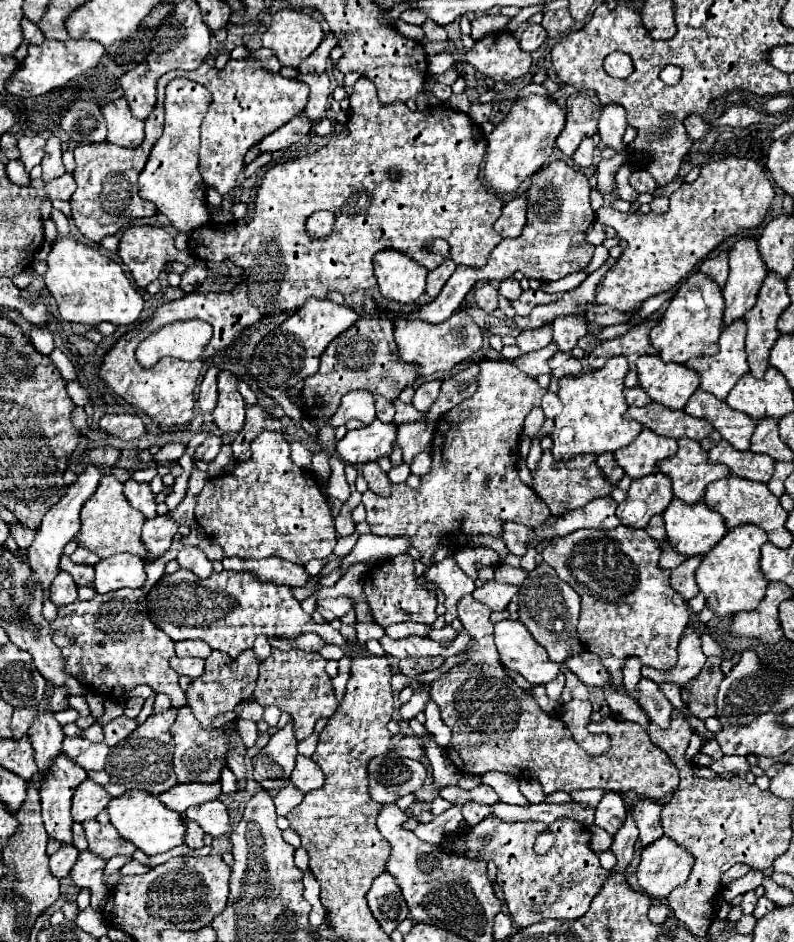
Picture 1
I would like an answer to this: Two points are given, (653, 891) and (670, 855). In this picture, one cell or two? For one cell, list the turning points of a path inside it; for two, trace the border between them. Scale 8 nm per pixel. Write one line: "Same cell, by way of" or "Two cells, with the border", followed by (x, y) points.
Same cell, by way of (664, 873)

